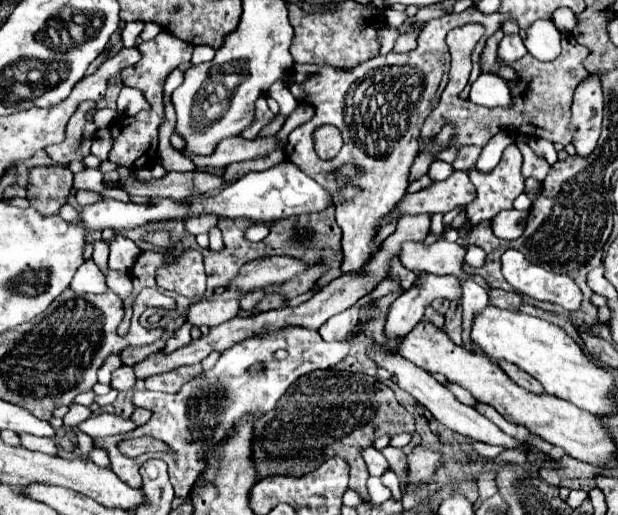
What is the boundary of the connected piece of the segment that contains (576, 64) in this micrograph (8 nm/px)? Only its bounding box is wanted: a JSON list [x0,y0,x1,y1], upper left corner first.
[419,23,587,151]

